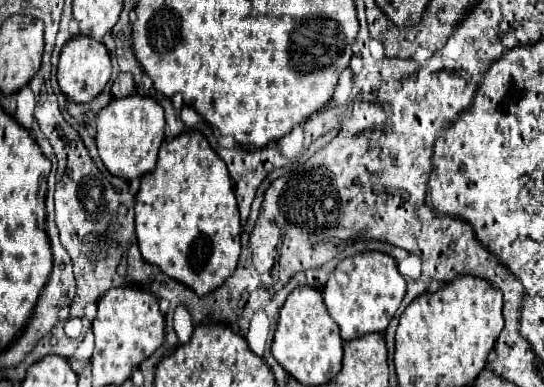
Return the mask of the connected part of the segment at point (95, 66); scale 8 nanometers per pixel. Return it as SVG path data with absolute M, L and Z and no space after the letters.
M77 35L71 37L59 55L59 65L57 65L57 81L61 91L75 103L87 103L91 101L97 93L101 93L101 89L107 85L111 77L111 59L109 59L109 51L103 43L95 41L93 37L87 35Z

